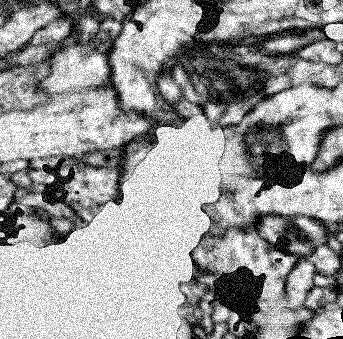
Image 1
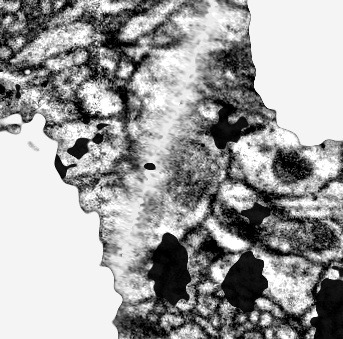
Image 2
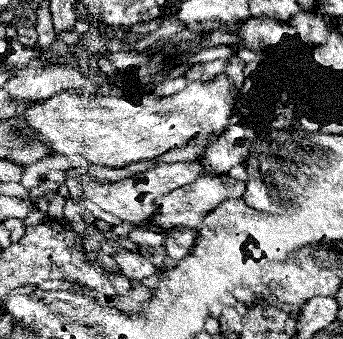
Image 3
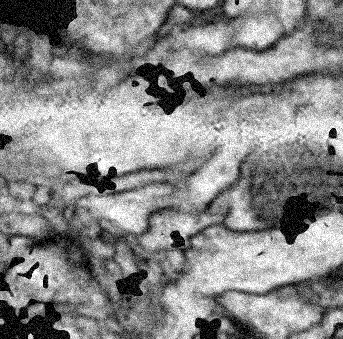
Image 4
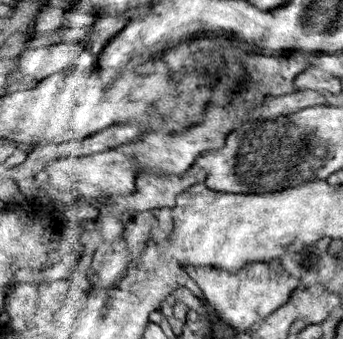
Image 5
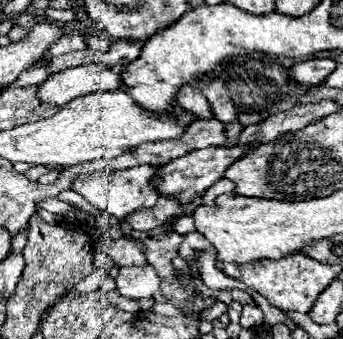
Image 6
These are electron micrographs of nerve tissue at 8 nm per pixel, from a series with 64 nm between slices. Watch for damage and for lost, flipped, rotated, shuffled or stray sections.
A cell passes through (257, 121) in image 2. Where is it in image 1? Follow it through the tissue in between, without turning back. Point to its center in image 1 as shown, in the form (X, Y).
(217, 117)

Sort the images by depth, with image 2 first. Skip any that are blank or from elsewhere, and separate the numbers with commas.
2, 1, 6, 5, 4, 3

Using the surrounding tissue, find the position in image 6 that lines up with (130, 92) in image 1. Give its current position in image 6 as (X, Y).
(147, 103)

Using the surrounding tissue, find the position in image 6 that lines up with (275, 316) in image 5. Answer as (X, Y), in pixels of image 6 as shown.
(322, 298)

